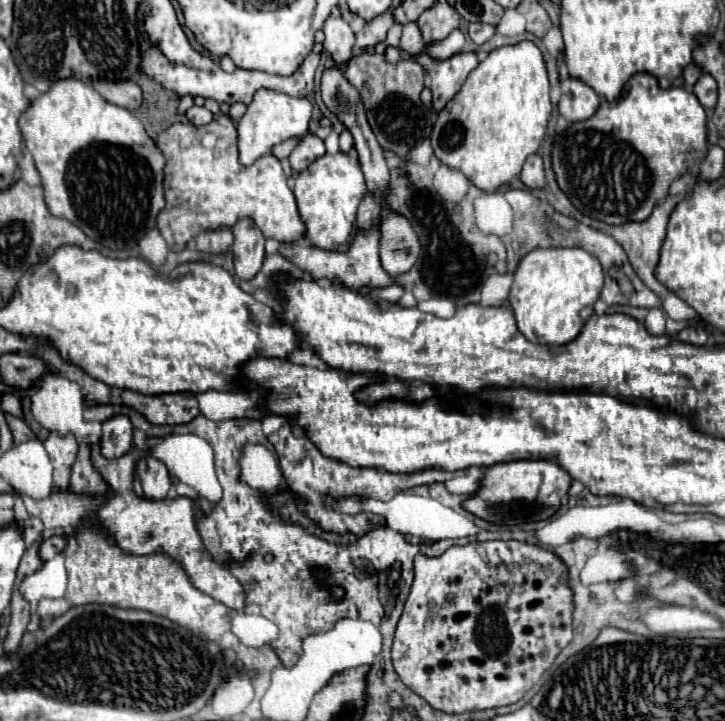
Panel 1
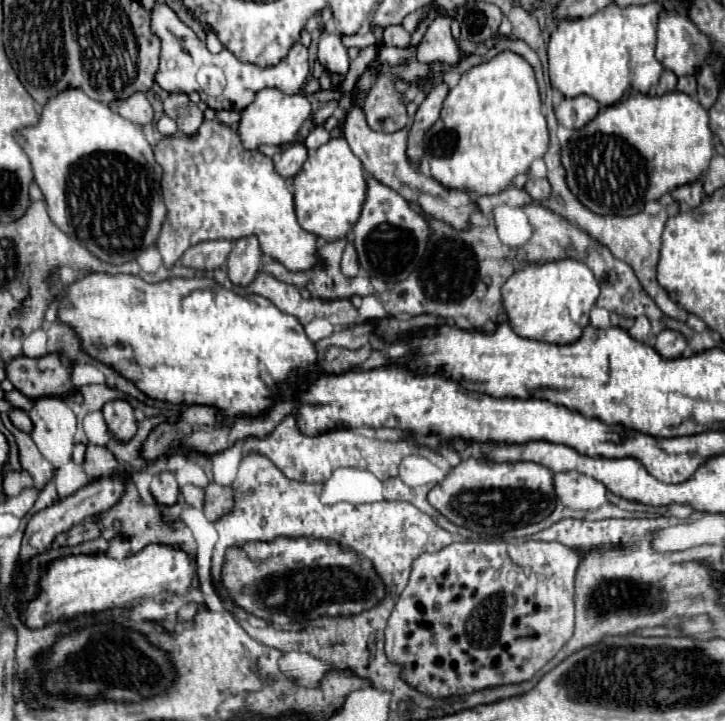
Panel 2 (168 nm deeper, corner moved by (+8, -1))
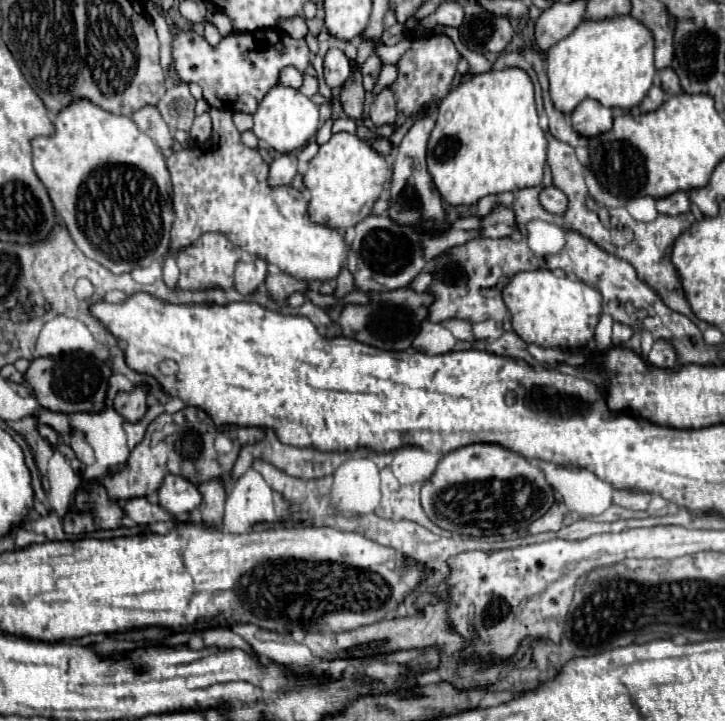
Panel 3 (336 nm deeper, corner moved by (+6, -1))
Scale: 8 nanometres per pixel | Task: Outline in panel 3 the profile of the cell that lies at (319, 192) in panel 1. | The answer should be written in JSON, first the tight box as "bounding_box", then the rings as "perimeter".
{"bounding_box":[303,131,389,231],"perimeter":[[[343,131],[333,133],[327,143],[319,145],[317,155],[309,161],[309,171],[303,177],[309,193],[309,215],[315,223],[345,231],[371,213],[387,179],[389,163],[369,141]]]}

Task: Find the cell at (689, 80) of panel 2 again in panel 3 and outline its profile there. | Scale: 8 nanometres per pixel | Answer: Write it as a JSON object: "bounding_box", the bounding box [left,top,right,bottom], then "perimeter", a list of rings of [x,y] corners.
{"bounding_box":[657,67,681,95],"perimeter":[[[671,67],[667,69],[661,69],[657,71],[659,73],[659,79],[661,79],[661,89],[667,93],[667,95],[679,95],[681,93],[681,85],[679,85],[679,79],[675,75],[675,71]]]}

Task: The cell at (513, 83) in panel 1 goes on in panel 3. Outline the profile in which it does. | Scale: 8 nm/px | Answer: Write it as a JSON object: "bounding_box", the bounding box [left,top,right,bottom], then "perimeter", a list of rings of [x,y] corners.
{"bounding_box":[427,67,547,205],"perimeter":[[[511,67],[503,71],[489,71],[483,75],[475,75],[473,79],[449,91],[449,95],[439,105],[437,123],[429,137],[427,167],[445,203],[475,205],[479,199],[491,193],[505,193],[541,185],[545,153],[547,153],[547,139],[539,127],[533,83],[523,69]]]}

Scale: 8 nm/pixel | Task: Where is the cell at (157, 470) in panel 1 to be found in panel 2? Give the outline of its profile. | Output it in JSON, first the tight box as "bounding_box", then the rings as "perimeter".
{"bounding_box":[151,471,179,505],"perimeter":[[[163,471],[151,481],[151,495],[159,505],[173,505],[179,501],[179,485],[169,471]]]}

